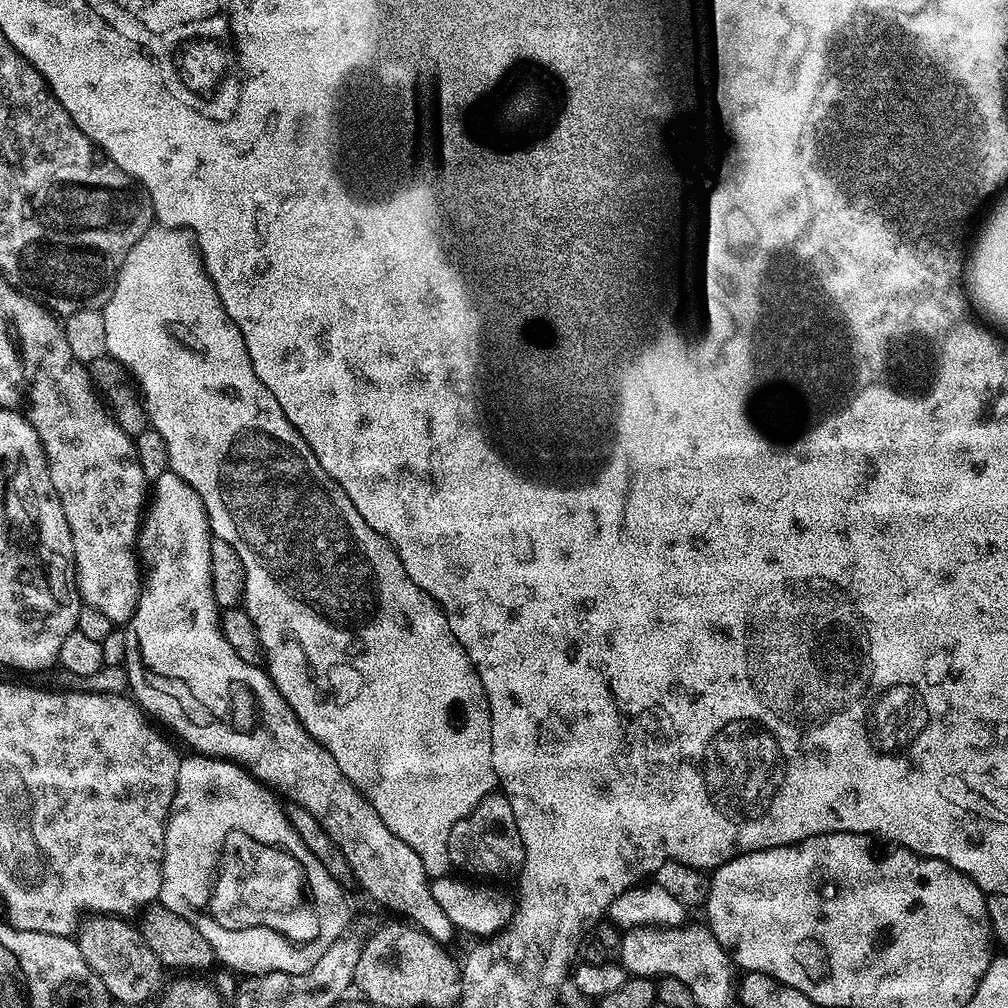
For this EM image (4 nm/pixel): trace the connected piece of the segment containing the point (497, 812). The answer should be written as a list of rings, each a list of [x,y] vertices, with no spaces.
[[[504,795],[486,796],[475,810],[456,823],[454,830],[450,830],[448,863],[453,869],[461,868],[462,871],[469,872],[464,874],[472,878],[515,877],[524,867],[522,834],[518,834],[514,810]]]

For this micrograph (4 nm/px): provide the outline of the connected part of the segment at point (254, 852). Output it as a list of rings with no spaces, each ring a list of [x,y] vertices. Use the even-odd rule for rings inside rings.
[[[192,754],[189,760],[184,758],[180,761],[180,769],[177,774],[176,793],[172,799],[172,811],[168,814],[166,838],[164,839],[164,881],[160,887],[159,903],[163,905],[163,907],[174,910],[174,914],[178,914],[182,918],[189,920],[198,930],[198,934],[202,934],[202,938],[206,938],[206,942],[210,942],[210,946],[214,950],[217,961],[219,961],[225,969],[231,970],[236,974],[243,974],[245,977],[261,976],[267,972],[304,972],[310,966],[314,966],[314,962],[320,957],[318,955],[318,950],[312,945],[313,942],[316,941],[316,916],[312,916],[312,912],[308,912],[308,900],[304,900],[304,892],[300,892],[300,868],[296,868],[296,864],[292,864],[292,860],[288,860],[288,856],[280,856],[280,852],[272,852],[272,848],[260,848],[260,844],[252,844],[252,839],[250,839],[250,836],[260,835],[260,839],[262,840],[269,840],[273,843],[283,843],[286,847],[297,847],[298,842],[294,830],[284,817],[284,809],[281,801],[279,800],[278,802],[276,799],[278,799],[277,793],[261,784],[247,768],[242,768],[239,764],[223,758],[213,758],[203,754]],[[232,830],[242,830],[249,833],[250,836],[236,836],[236,840],[226,840],[228,841],[228,848],[222,848],[226,834],[230,833]],[[214,851],[221,851],[224,854],[224,872],[220,872],[220,888],[216,888],[216,900],[212,900],[212,912],[216,912],[216,920],[220,920],[220,924],[228,924],[228,928],[246,929],[248,928],[248,924],[268,924],[268,928],[272,928],[272,932],[224,932],[222,928],[217,928],[216,924],[212,924],[212,921],[204,920],[203,916],[198,914],[198,906],[204,904],[205,897],[208,896],[208,888],[204,888],[204,852],[213,854]]]

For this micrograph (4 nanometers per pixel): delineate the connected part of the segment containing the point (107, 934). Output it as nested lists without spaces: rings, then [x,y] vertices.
[[[95,915],[79,929],[78,943],[82,958],[86,958],[90,970],[94,970],[94,974],[102,978],[102,986],[106,986],[117,1005],[144,1004],[152,999],[155,1001],[158,993],[165,987],[166,969],[163,962],[158,954],[154,954],[154,950],[150,950],[143,931],[137,925],[135,928],[127,919]]]

